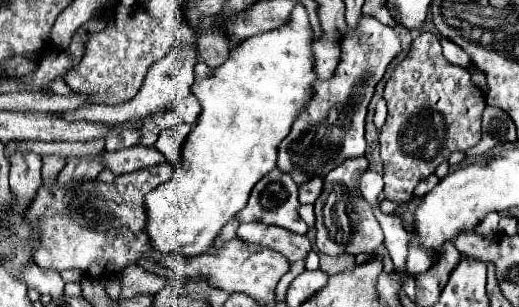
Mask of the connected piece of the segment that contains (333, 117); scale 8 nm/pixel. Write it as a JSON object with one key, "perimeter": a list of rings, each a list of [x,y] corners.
{"perimeter":[[[362,17],[356,31],[348,29],[344,35],[344,55],[336,75],[330,81],[316,81],[316,99],[308,103],[308,109],[296,127],[292,127],[288,139],[280,143],[278,169],[288,173],[298,185],[314,177],[324,177],[328,171],[340,165],[340,161],[364,155],[364,121],[366,109],[374,95],[376,83],[384,77],[388,63],[402,51],[394,31],[376,19]]]}

